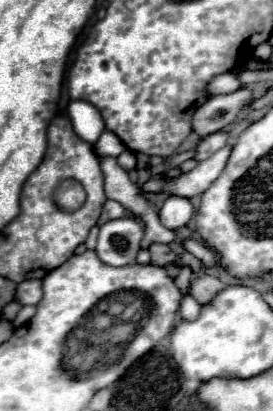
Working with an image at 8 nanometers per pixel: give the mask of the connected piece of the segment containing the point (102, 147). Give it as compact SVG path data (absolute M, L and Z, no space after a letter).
M104 131L100 139L94 143L94 149L100 157L118 157L122 151L126 151L126 145L110 131Z

